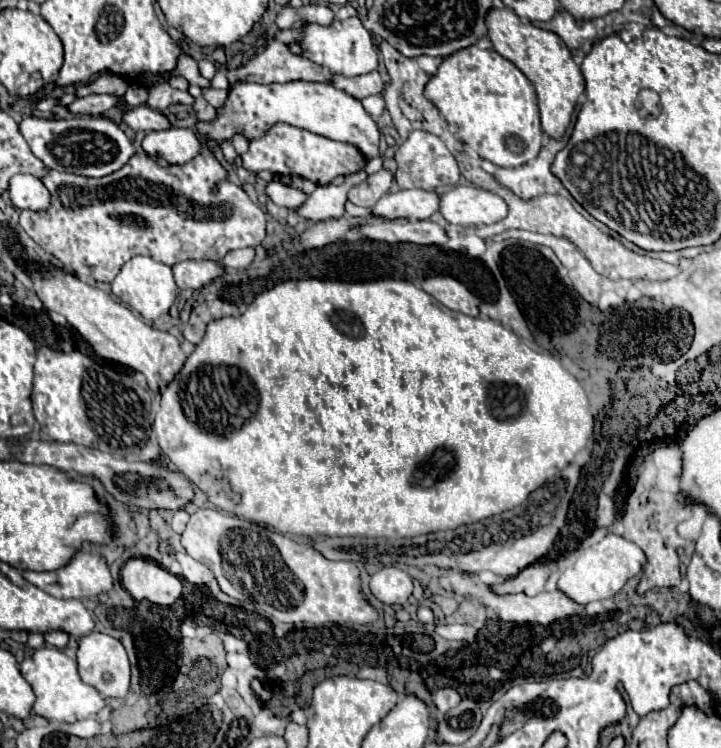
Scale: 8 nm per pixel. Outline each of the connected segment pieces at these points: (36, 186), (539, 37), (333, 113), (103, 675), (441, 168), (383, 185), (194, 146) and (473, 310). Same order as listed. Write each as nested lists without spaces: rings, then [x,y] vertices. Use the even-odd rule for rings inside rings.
[[[16,174],[10,178],[10,186],[8,186],[8,194],[10,200],[16,208],[24,210],[44,210],[50,204],[50,194],[46,190],[46,186],[30,174]]]
[[[490,8],[490,12],[486,12],[486,28],[494,50],[518,66],[536,88],[542,130],[552,138],[560,138],[584,92],[584,76],[572,60],[572,52],[562,44],[562,40],[558,40],[558,36],[554,36],[554,32],[524,24],[510,8]]]
[[[294,80],[286,84],[238,82],[230,88],[224,106],[216,110],[214,120],[196,122],[196,132],[206,138],[208,150],[216,150],[220,148],[222,142],[230,142],[234,134],[242,134],[246,140],[258,140],[266,136],[268,128],[278,122],[310,130],[314,134],[332,140],[350,142],[358,146],[366,158],[378,156],[380,132],[372,116],[362,108],[362,104],[356,98],[322,82],[304,82],[304,80]]]
[[[90,632],[80,640],[76,656],[78,656],[80,678],[86,684],[94,686],[104,698],[124,698],[128,694],[130,662],[128,662],[124,646],[116,638],[112,638],[108,634],[102,634],[102,632]]]
[[[414,130],[408,140],[396,150],[394,154],[396,160],[396,182],[400,188],[424,188],[424,190],[434,190],[434,188],[444,188],[444,186],[454,186],[460,180],[460,170],[456,164],[456,158],[450,154],[446,144],[422,130]]]
[[[382,168],[380,172],[368,176],[364,182],[352,186],[348,192],[348,200],[356,206],[372,208],[380,200],[380,196],[388,192],[390,184],[392,184],[392,174]]]
[[[168,128],[162,132],[148,132],[142,140],[142,148],[148,156],[162,156],[170,164],[186,164],[200,150],[200,140],[194,130],[188,128]]]
[[[432,276],[422,282],[422,290],[442,302],[446,308],[462,312],[466,316],[478,316],[478,300],[470,296],[470,290],[452,276]]]

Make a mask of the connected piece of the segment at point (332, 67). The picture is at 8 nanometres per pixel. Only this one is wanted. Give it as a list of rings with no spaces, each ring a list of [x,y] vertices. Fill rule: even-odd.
[[[360,18],[334,20],[330,26],[304,24],[304,38],[300,40],[302,56],[314,64],[342,76],[360,76],[378,68],[378,50],[372,44],[370,32],[364,28]]]

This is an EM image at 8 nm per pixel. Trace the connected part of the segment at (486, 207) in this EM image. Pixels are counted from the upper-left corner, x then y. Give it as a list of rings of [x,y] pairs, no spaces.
[[[456,186],[442,194],[440,214],[450,224],[482,226],[500,222],[508,214],[508,204],[490,190]]]

